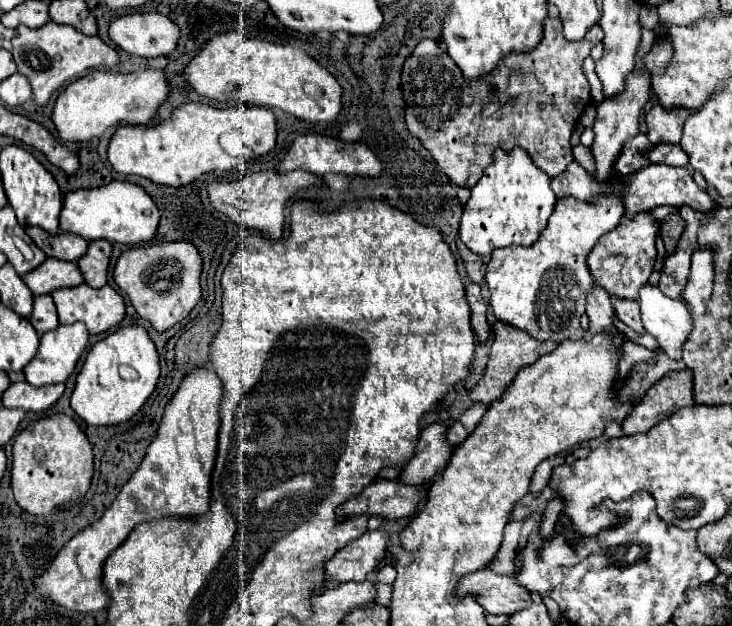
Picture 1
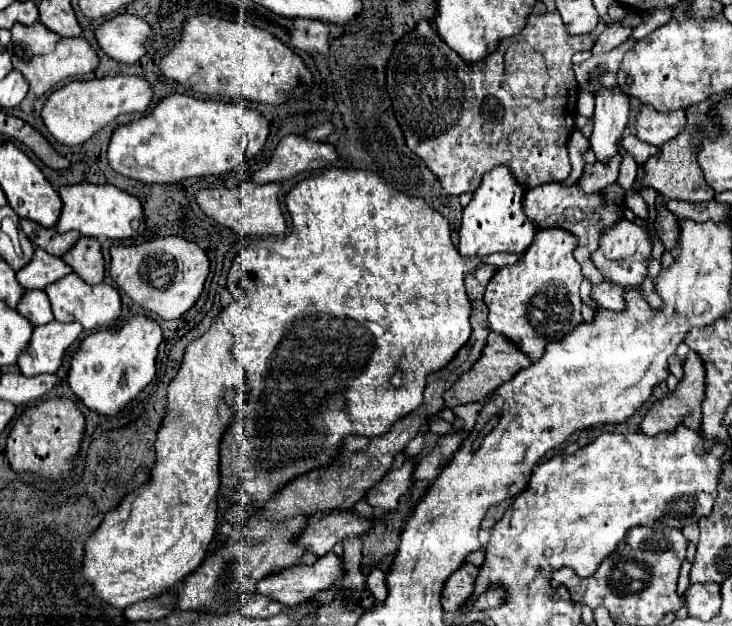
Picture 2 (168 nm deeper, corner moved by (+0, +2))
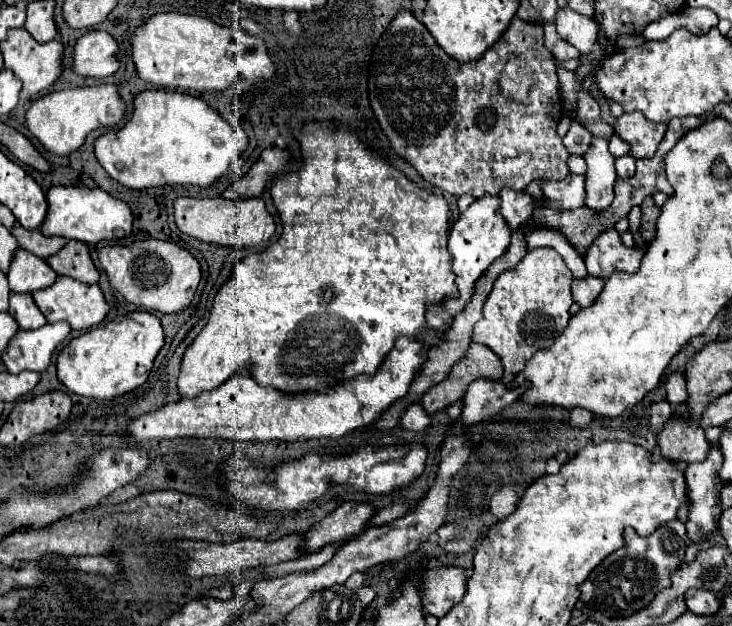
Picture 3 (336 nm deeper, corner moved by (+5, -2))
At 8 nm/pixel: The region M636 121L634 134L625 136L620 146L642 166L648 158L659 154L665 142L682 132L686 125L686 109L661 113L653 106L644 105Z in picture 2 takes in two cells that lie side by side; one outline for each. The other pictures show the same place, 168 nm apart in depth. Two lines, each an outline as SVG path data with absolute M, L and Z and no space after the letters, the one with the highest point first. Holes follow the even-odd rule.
M644 105L636 121L633 135L660 149L665 142L682 132L686 125L686 109L661 113L653 106Z
M635 135L625 136L621 142L623 150L631 155L638 166L645 164L645 161L655 154L659 154L659 148L656 146L651 146L647 142L637 139Z

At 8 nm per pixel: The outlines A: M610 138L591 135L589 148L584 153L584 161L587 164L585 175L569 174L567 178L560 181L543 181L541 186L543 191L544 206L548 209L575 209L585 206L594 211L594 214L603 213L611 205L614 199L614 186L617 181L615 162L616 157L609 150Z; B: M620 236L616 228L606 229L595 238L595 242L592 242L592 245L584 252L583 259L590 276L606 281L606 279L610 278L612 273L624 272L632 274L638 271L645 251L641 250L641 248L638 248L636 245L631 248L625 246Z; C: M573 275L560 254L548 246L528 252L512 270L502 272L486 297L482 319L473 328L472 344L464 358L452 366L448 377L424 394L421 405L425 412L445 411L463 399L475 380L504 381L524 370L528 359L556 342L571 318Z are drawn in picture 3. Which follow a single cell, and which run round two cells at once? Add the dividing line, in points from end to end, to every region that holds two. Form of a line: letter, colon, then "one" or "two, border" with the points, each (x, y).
A: two, border (585, 175), (584, 190), (585, 205)
B: one
C: two, border (472, 343), (477, 342), (487, 345), (499, 358), (506, 376)

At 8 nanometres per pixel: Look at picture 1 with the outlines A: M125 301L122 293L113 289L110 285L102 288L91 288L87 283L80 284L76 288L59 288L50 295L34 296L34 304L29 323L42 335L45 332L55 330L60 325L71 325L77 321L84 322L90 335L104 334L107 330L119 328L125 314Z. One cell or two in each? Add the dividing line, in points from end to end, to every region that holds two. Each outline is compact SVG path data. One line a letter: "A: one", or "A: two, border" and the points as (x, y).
A: two, border (50, 295), (54, 301), (57, 319), (60, 324)

